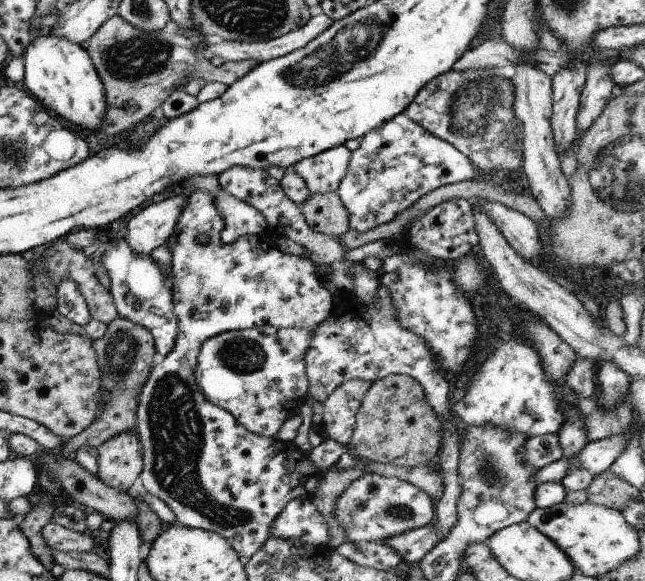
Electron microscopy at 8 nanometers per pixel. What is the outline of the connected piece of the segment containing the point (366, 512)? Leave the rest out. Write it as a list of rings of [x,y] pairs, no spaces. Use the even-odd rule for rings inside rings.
[[[364,473],[338,497],[335,517],[346,531],[348,541],[380,544],[403,532],[432,524],[436,515],[432,501],[422,489],[399,478]]]

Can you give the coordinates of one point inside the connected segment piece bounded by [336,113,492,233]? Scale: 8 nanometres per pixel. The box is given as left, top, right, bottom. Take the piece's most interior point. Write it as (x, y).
(398, 162)

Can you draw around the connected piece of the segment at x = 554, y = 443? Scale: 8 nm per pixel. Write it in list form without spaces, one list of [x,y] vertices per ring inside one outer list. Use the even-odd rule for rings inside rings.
[[[557,434],[530,437],[525,444],[525,465],[541,469],[563,458]]]

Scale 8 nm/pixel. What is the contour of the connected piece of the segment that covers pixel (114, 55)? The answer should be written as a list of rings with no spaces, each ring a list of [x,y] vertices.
[[[118,14],[106,20],[89,40],[87,51],[105,90],[106,112],[99,132],[108,141],[157,114],[170,93],[188,78],[200,77],[207,83],[221,82],[230,86],[258,64],[250,59],[214,66],[211,61],[197,58],[199,46],[183,34],[163,30],[148,33],[132,26]]]

